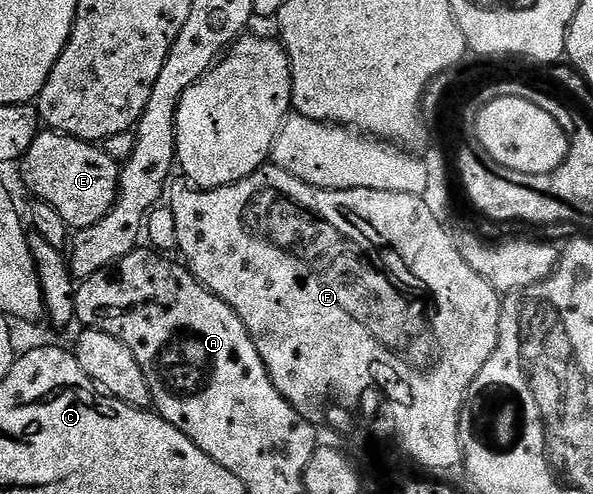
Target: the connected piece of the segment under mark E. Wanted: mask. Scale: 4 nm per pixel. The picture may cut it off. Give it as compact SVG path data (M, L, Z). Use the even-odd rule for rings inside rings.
M38 132L25 156L19 161L21 177L37 201L47 203L63 215L74 230L86 229L109 214L121 183L121 165L105 154L100 144L80 141L64 133Z

